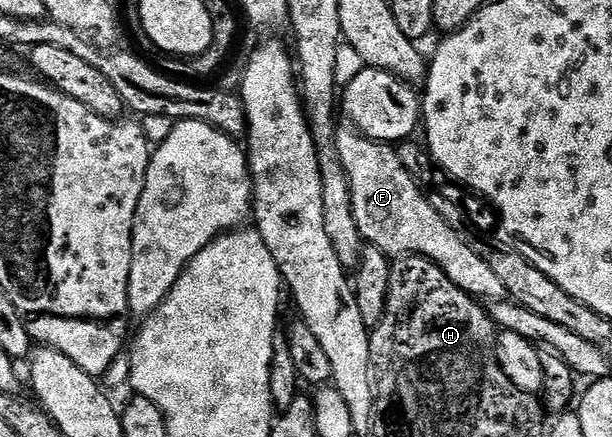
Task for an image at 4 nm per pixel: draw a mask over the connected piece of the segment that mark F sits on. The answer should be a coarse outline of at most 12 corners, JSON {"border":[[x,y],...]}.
{"border":[[335,134],[353,219],[394,259],[427,257],[471,297],[507,297],[390,144]]}

